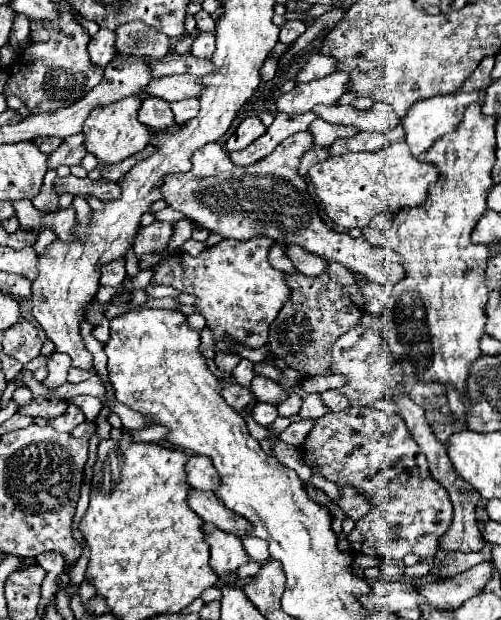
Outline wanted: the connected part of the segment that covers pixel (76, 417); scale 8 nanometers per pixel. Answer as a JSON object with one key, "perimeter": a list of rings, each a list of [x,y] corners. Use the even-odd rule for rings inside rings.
{"perimeter":[[[68,404],[66,412],[64,412],[62,416],[50,420],[50,426],[52,426],[54,430],[58,430],[58,432],[66,432],[66,434],[70,434],[70,432],[72,432],[78,424],[82,424],[84,420],[86,420],[86,418],[84,418],[84,412],[80,410],[80,406],[76,406],[76,404]]]}

